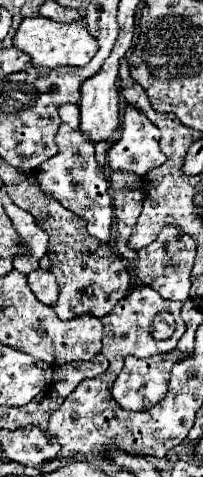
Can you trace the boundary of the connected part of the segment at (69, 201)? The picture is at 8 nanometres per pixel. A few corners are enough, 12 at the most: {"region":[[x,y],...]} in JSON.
{"region":[[62,104],[58,154],[36,168],[44,194],[112,240],[112,198],[78,106]]}

